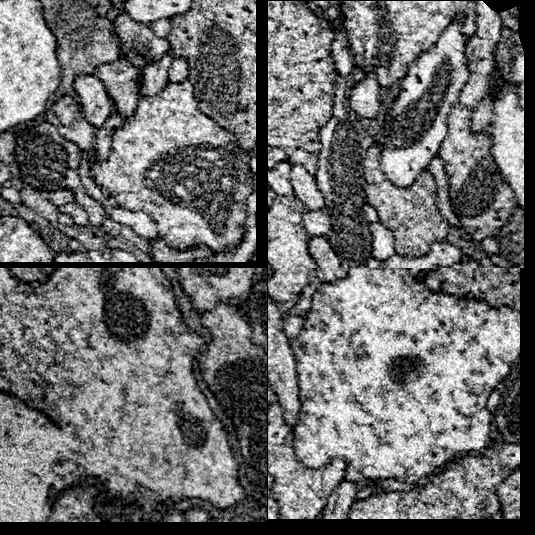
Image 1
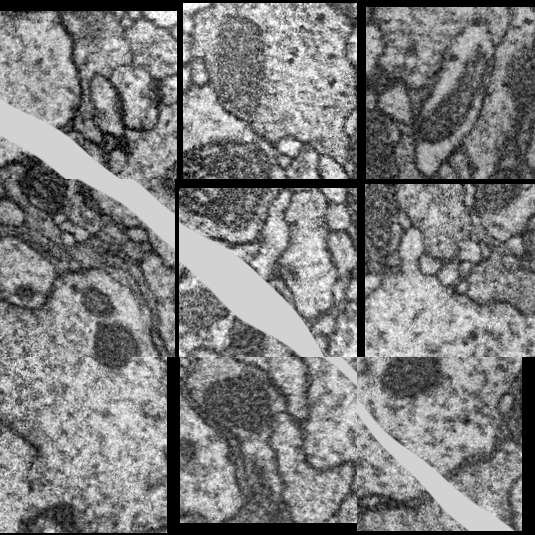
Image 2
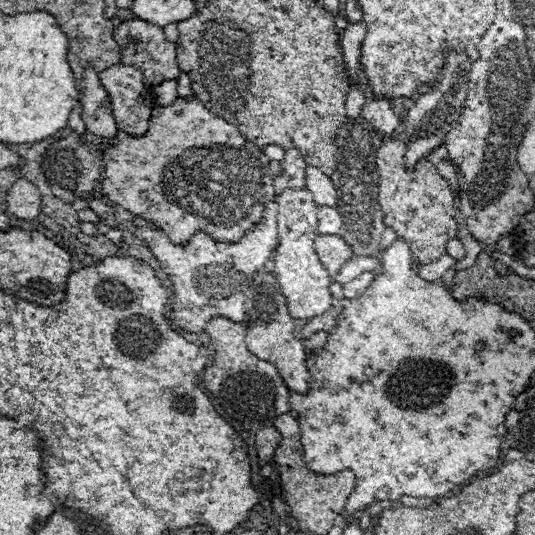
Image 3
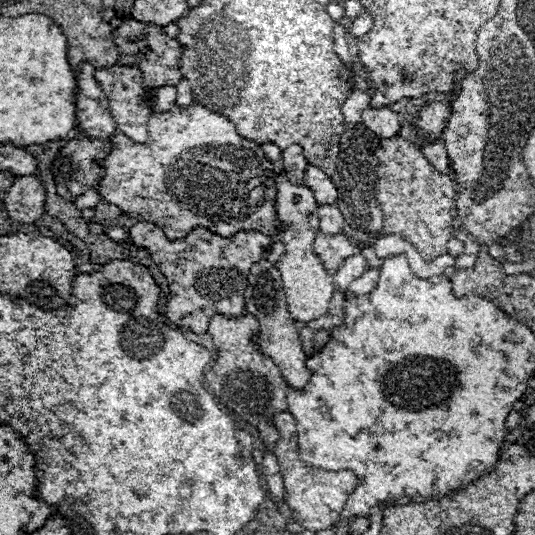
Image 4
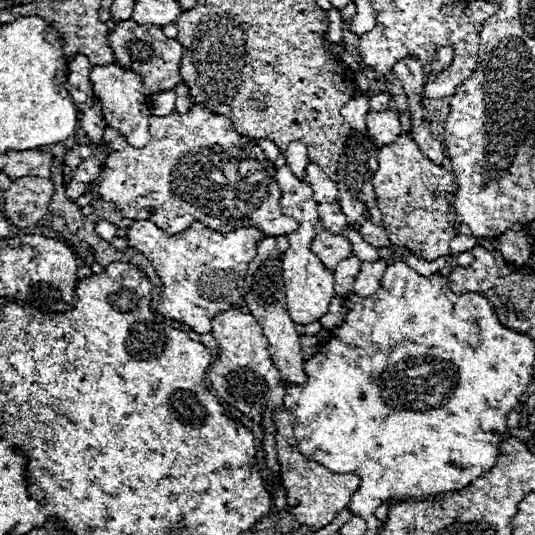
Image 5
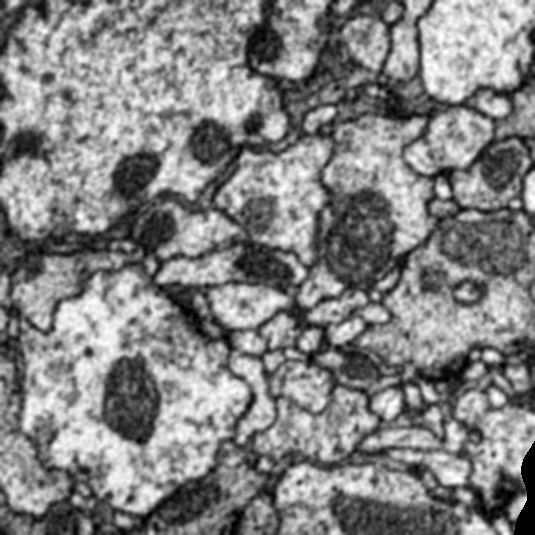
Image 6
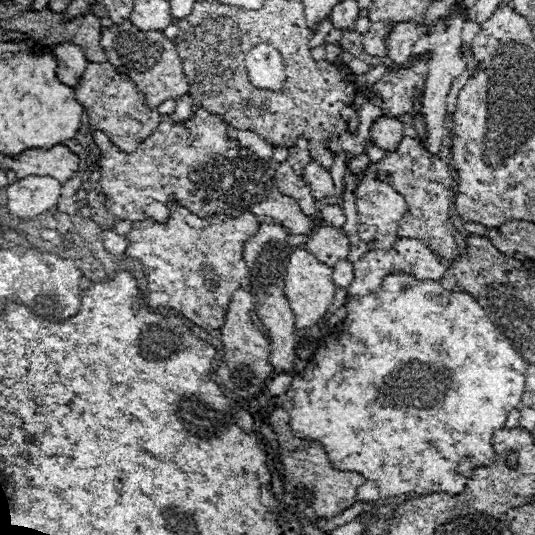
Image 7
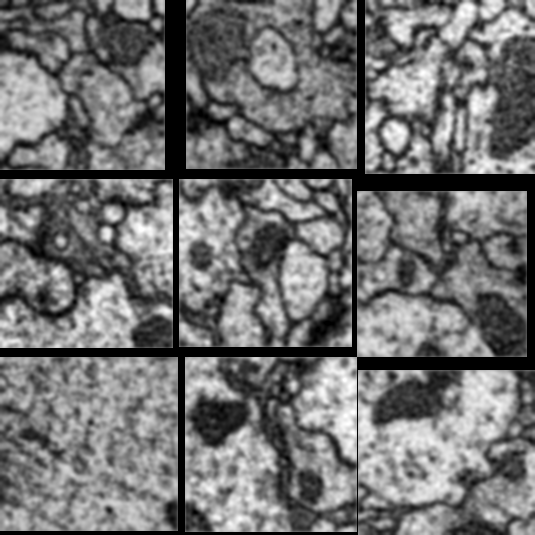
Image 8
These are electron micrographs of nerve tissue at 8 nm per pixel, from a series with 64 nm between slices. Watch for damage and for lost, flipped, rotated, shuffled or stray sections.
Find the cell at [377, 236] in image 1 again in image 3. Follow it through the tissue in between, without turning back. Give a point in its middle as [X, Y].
[412, 393]

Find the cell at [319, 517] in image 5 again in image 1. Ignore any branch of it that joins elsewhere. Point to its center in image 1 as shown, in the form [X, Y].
[302, 492]

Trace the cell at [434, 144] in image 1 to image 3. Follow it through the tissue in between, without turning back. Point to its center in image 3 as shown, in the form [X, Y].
[433, 117]

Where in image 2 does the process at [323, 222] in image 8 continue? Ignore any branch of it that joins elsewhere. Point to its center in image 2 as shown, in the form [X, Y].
[341, 245]

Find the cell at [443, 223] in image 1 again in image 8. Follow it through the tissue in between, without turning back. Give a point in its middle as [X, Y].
[418, 212]

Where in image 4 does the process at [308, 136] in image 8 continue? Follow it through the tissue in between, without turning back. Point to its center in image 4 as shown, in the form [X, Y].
[295, 164]

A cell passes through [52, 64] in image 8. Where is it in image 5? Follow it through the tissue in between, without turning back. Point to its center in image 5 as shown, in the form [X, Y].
[80, 88]

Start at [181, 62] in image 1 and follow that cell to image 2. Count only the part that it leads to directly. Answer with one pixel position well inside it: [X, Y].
[200, 75]

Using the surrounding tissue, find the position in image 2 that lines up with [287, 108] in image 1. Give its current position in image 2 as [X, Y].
[309, 102]

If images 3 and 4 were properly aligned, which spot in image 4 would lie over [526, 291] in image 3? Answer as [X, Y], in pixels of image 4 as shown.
[526, 291]

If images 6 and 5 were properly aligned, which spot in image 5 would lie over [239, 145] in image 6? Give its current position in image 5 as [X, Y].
[150, 313]

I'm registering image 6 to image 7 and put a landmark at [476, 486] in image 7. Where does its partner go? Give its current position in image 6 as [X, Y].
[22, 444]

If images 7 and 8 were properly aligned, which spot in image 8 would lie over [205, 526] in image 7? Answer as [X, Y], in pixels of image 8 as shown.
[211, 522]

